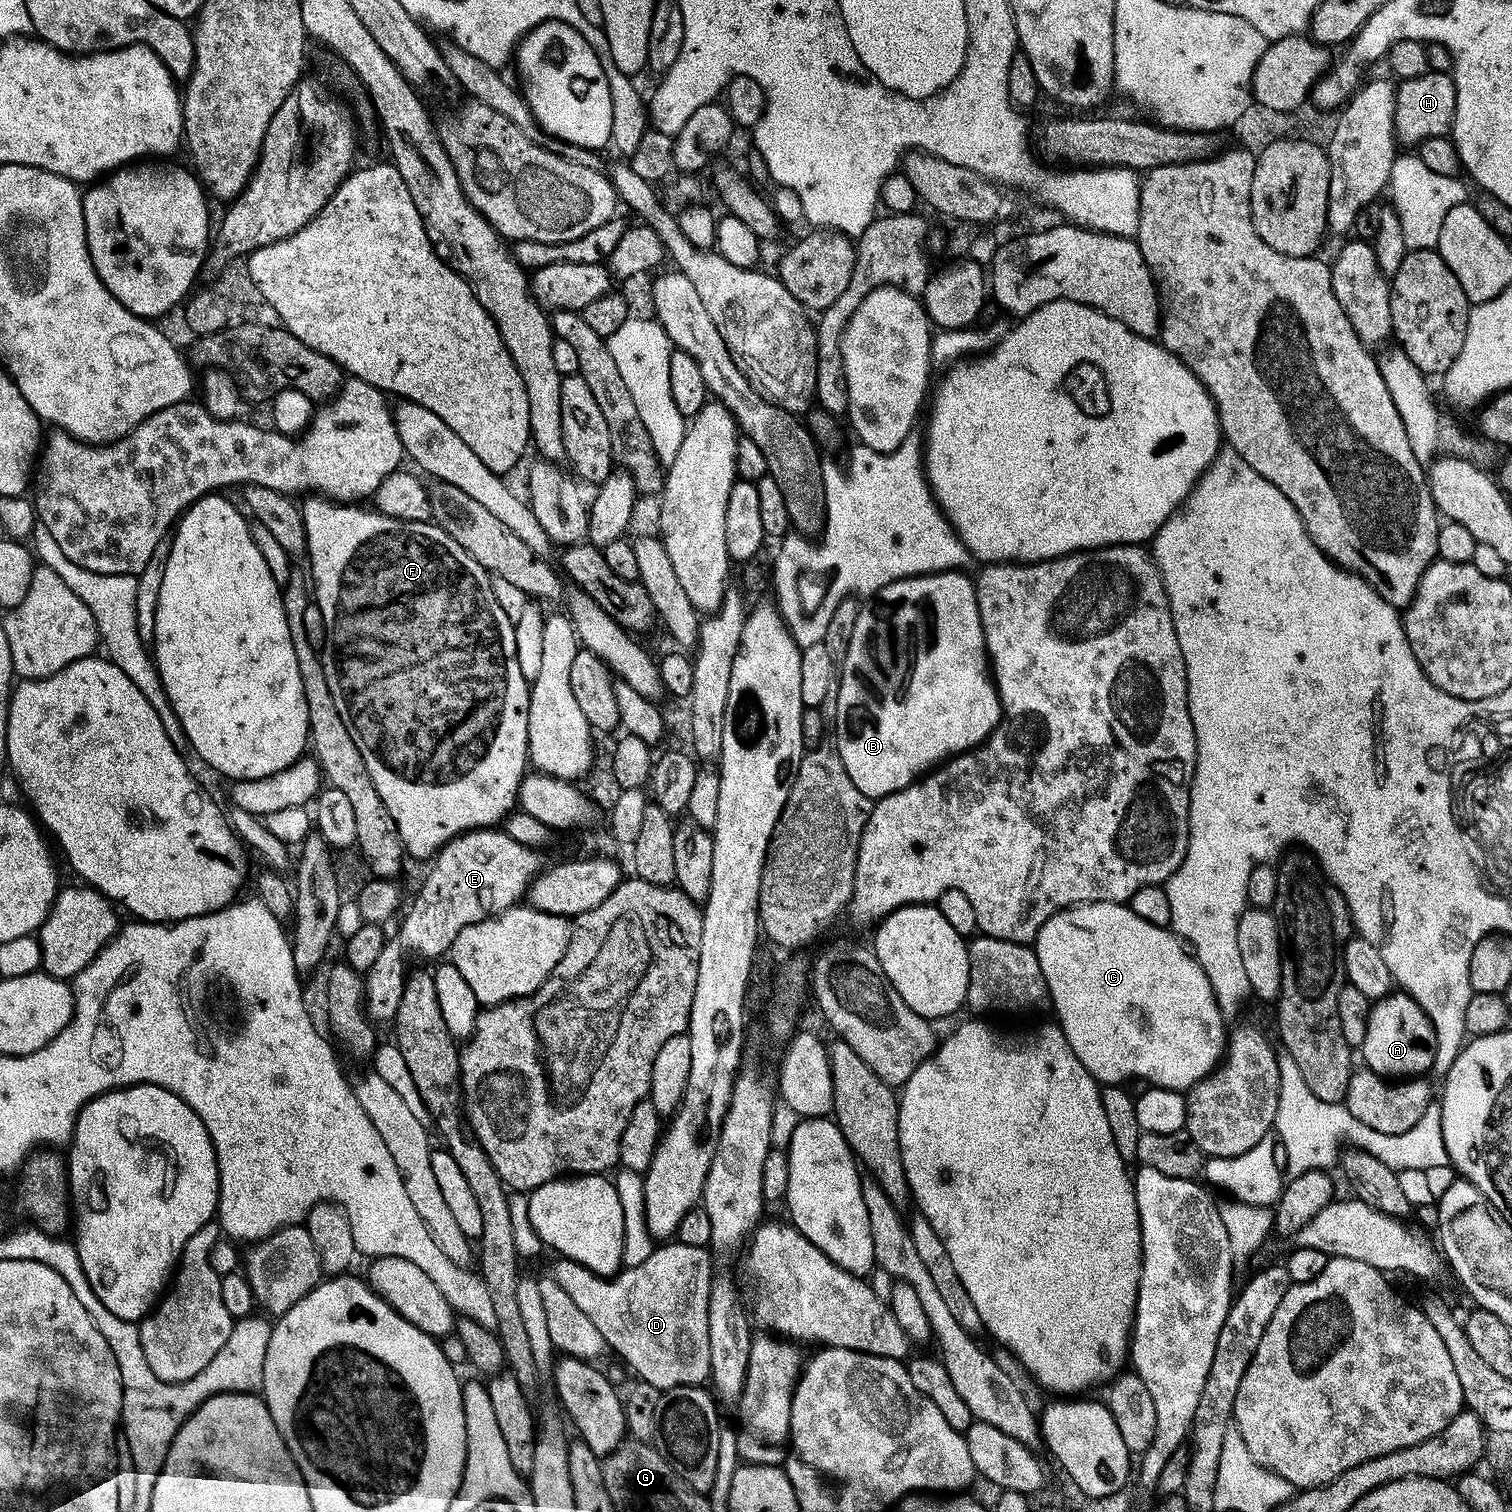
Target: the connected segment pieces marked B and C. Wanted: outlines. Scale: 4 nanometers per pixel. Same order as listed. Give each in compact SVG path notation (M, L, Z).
M938 572L934 575L911 576L910 579L895 580L889 586L883 587L860 607L858 618L854 622L854 634L850 634L850 646L846 650L844 663L838 668L838 683L834 688L836 698L836 741L834 747L840 753L842 766L846 766L846 774L850 774L850 782L862 790L869 798L889 796L898 790L916 783L929 770L945 763L949 758L969 751L987 740L992 729L1000 725L1000 695L990 675L990 661L985 646L984 627L978 610L976 587L973 579L967 573Z
M1094 902L1093 904L1076 904L1072 908L1063 908L1061 912L1055 912L1051 918L1045 922L1038 930L1036 939L1034 941L1036 949L1036 957L1038 958L1038 966L1042 966L1042 974L1046 978L1046 986L1048 987L1048 1000L1052 1008L1056 1011L1055 1019L1058 1021L1060 1028L1066 1034L1066 1042L1070 1046L1070 1050L1074 1050L1074 1054L1078 1062L1082 1064L1085 1072L1089 1072L1101 1085L1123 1085L1123 1080L1148 1080L1149 1085L1157 1088L1169 1088L1175 1092L1184 1092L1185 1090L1194 1087L1202 1078L1206 1078L1211 1072L1215 1072L1225 1051L1226 1051L1226 1028L1224 1032L1224 1024L1226 1024L1226 1017L1220 1012L1220 1007L1216 1001L1214 990L1210 986L1210 978L1206 978L1204 968L1196 961L1195 955L1182 943L1179 936L1175 932L1169 930L1167 927L1151 924L1146 922L1146 918L1142 918L1138 914L1134 914L1134 910L1128 904L1111 904L1110 902Z

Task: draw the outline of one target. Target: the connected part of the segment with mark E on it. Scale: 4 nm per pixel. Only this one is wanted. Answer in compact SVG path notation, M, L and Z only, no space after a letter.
M477 828L470 832L462 832L459 836L455 836L454 839L451 840L450 843L444 845L443 848L440 849L439 852L436 853L434 859L431 861L432 869L428 872L428 877L425 878L424 881L420 884L420 889L416 892L416 897L412 900L412 905L407 908L403 913L404 921L400 924L400 933L397 934L396 937L389 939L387 943L385 943L384 949L382 950L382 954L378 954L378 958L374 958L374 966L370 966L370 970L366 973L363 973L363 981L364 981L364 1001L363 1008L364 1013L371 1021L373 1025L380 1026L380 1024L384 1024L387 1022L395 1021L396 1015L398 1014L398 1006L402 1002L402 990L404 989L404 982L408 979L408 974L410 971L410 965L408 965L408 955L413 952L416 956L425 956L426 959L435 961L437 958L435 956L440 956L443 954L451 953L452 951L452 943L454 942L454 938L458 938L458 934L462 934L462 930L466 930L466 926L470 926L471 924L477 924L478 922L482 922L483 920L489 920L491 916L499 916L501 912L505 912L507 908L517 907L527 897L528 889L531 888L533 880L536 879L537 876L540 875L542 871L542 863L540 864L540 856L541 853L534 848L528 848L525 845L521 844L521 842L516 842L514 838L510 838L507 836L506 832L503 830L493 830L492 828Z

